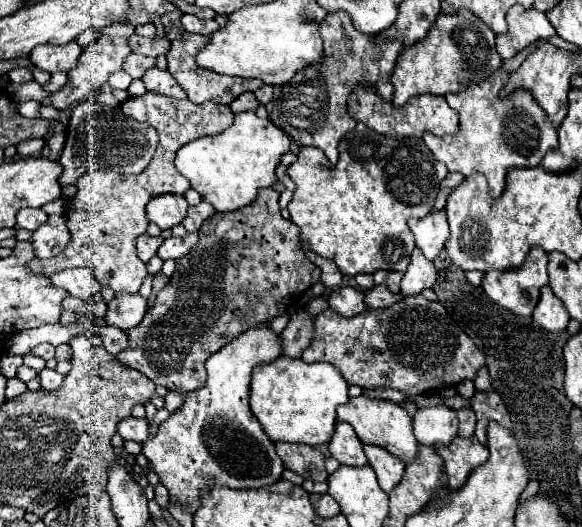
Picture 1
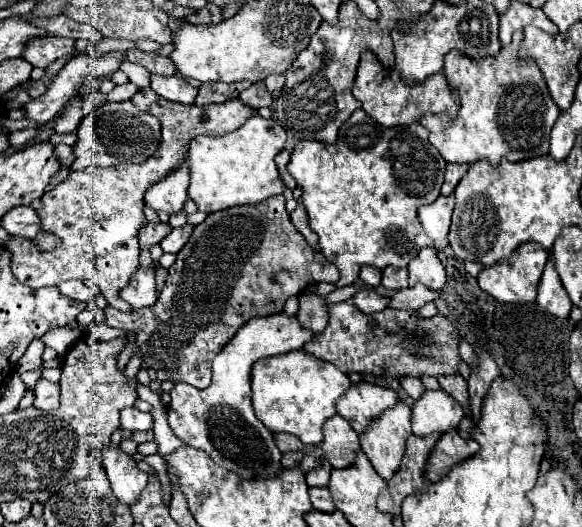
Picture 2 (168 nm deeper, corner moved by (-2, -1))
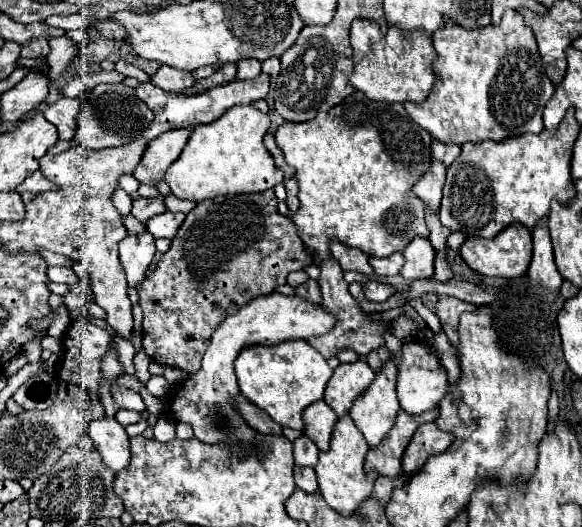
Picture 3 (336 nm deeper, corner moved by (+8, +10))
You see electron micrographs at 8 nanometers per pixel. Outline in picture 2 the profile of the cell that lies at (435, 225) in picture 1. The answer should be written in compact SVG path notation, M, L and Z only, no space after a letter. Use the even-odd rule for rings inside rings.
M454 194L450 196L438 196L434 204L426 204L418 208L418 218L424 226L424 232L436 242L436 250L442 250L448 246L448 228L450 228L450 216L454 210Z

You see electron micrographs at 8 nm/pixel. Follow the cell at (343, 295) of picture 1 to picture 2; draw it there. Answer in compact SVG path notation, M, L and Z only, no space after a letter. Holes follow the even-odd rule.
M360 290L356 292L356 296L352 298L354 304L364 312L364 314L372 314L372 312L380 312L384 308L388 308L390 298L378 294L376 290Z

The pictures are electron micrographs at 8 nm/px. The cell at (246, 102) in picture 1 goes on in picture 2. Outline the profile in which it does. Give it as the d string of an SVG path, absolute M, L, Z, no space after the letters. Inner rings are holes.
M260 80L260 82L252 84L248 90L244 90L240 94L240 100L252 108L262 108L262 106L272 104L272 94L266 90L266 84Z

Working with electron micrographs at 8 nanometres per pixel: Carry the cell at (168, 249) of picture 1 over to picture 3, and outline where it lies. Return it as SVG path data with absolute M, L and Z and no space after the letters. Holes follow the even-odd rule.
M166 211L162 213L160 217L152 217L152 221L146 223L146 229L158 239L158 237L168 237L172 239L178 231L178 227L182 225L184 221L184 213L172 213L172 211Z

